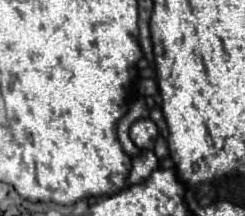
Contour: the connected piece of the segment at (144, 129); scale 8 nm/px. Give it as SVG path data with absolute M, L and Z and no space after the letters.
M138 119L130 127L130 139L142 151L154 149L156 137L158 137L158 129L156 129L156 125L154 125L152 119Z

